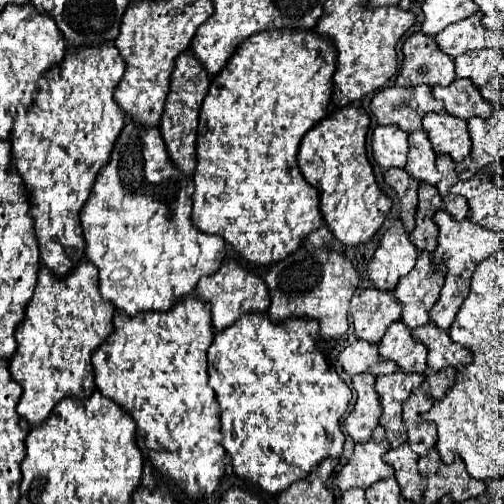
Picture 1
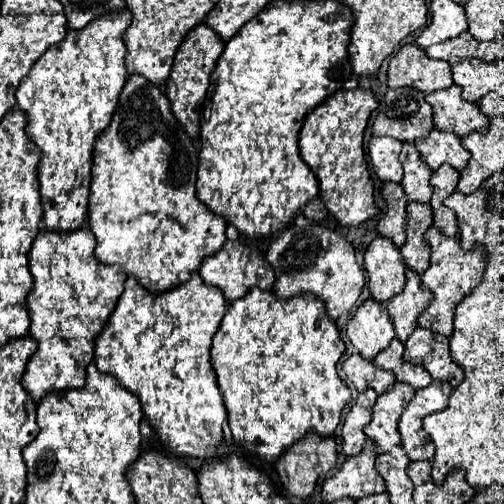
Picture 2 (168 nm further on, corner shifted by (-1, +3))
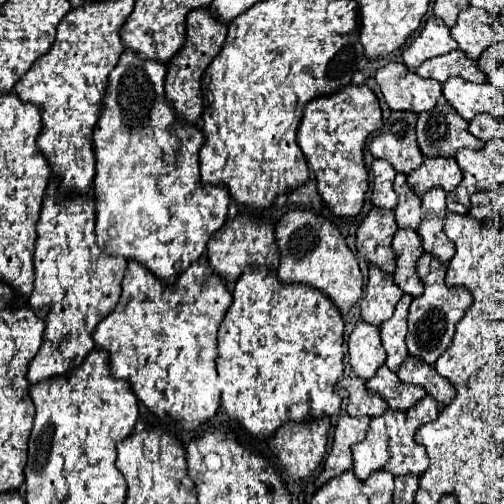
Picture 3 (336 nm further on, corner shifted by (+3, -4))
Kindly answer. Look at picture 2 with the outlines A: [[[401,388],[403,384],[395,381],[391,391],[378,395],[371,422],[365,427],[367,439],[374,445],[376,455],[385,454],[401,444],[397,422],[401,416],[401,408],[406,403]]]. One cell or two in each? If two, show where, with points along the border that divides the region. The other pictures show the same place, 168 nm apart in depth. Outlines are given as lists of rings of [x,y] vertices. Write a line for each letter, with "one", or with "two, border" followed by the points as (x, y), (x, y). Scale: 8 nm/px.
A: one

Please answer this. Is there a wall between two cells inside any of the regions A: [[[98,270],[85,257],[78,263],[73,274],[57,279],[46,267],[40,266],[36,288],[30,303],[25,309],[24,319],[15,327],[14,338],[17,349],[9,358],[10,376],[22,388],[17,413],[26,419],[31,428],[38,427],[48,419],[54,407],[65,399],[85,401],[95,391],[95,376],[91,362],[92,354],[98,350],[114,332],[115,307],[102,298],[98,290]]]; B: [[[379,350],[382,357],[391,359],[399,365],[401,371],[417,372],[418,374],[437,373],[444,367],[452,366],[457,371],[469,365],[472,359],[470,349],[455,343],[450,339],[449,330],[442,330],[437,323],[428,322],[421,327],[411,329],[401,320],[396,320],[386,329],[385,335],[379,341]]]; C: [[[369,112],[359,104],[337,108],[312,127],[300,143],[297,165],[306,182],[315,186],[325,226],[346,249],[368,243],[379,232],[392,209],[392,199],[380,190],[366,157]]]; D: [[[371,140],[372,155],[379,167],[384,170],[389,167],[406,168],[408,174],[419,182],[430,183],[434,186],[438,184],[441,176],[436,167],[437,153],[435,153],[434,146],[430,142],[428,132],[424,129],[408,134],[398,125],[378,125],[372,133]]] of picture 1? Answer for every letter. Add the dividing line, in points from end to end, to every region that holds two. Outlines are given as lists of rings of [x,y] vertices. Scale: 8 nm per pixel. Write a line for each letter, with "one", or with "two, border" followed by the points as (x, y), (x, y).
A: one
B: two, border (411, 329), (411, 334), (427, 349), (426, 369), (428, 372)
C: one
D: two, border (409, 134), (407, 151), (405, 167)

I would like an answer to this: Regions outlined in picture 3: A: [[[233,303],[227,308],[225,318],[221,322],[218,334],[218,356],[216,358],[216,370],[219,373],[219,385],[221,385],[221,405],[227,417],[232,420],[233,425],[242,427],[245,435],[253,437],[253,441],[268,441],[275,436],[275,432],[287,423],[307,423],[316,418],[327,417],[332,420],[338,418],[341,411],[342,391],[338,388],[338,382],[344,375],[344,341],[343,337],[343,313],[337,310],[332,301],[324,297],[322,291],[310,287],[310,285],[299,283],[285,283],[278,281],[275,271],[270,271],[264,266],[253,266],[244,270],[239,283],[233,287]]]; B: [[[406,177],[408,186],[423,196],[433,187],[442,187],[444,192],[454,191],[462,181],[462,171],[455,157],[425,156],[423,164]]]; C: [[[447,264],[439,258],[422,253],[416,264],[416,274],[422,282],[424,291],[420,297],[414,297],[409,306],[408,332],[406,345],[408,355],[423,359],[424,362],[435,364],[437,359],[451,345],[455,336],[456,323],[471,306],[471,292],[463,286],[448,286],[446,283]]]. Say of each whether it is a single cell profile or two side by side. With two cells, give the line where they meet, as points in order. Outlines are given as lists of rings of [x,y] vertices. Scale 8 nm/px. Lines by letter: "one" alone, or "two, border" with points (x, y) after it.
A: one
B: one
C: one

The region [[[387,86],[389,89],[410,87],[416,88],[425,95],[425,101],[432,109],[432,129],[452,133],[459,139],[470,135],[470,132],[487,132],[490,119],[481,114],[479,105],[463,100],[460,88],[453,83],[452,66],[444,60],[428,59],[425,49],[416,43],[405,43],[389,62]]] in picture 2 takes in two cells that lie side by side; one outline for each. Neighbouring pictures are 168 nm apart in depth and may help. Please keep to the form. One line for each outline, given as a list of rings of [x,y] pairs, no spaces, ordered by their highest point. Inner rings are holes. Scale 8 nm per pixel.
[[[405,43],[389,62],[389,89],[410,87],[427,95],[453,84],[452,66],[444,60],[428,59],[425,49],[416,43]]]
[[[452,86],[425,95],[432,109],[432,129],[452,133],[459,139],[470,132],[487,132],[490,119],[481,114],[479,105],[463,100],[460,88]]]

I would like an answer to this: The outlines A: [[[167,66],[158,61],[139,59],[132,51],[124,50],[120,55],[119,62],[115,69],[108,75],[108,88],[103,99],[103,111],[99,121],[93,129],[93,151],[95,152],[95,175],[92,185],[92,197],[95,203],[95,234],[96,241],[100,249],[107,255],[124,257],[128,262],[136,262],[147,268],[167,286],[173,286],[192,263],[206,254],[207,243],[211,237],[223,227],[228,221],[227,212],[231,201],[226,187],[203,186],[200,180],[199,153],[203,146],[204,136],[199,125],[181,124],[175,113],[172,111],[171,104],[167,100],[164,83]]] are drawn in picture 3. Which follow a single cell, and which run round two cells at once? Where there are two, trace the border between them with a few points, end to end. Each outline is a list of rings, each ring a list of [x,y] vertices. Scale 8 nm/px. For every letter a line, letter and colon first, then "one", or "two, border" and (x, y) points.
A: one

